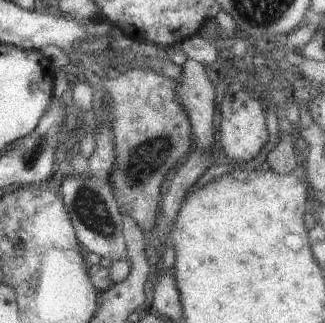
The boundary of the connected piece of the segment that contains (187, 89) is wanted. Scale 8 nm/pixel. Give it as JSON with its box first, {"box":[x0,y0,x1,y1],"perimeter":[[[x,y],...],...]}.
{"box":[176,59,217,152],"perimeter":[[[190,59],[182,66],[182,74],[176,79],[176,82],[178,82],[178,88],[176,88],[176,102],[178,102],[178,104],[184,108],[184,112],[188,114],[190,132],[196,136],[196,140],[198,140],[197,146],[202,150],[201,152],[210,152],[217,138],[213,125],[215,85],[208,80],[203,64]]]}

